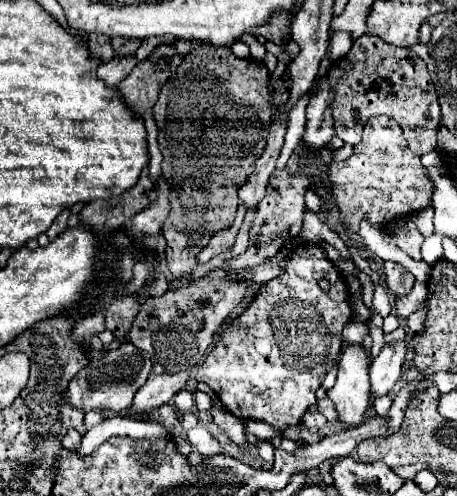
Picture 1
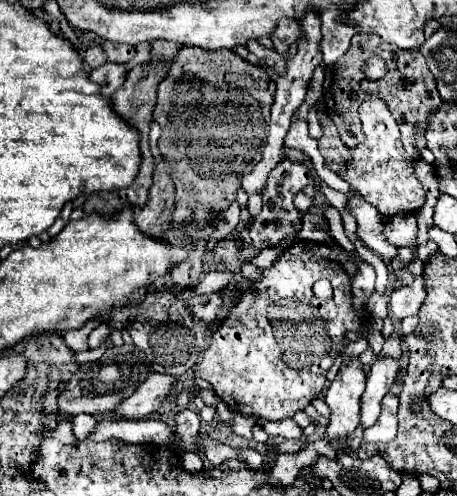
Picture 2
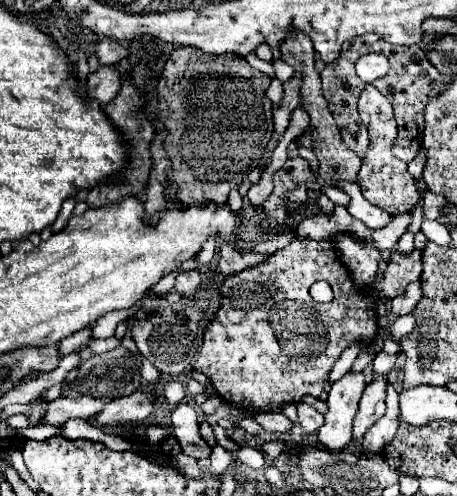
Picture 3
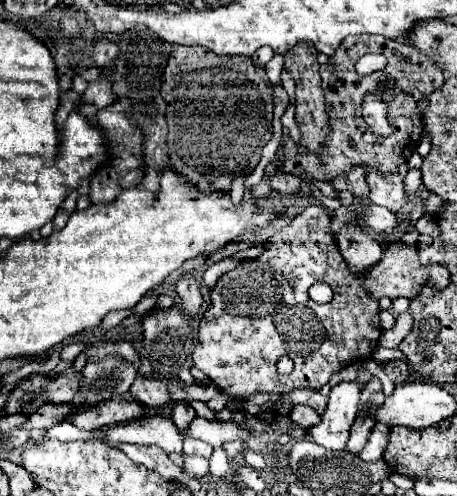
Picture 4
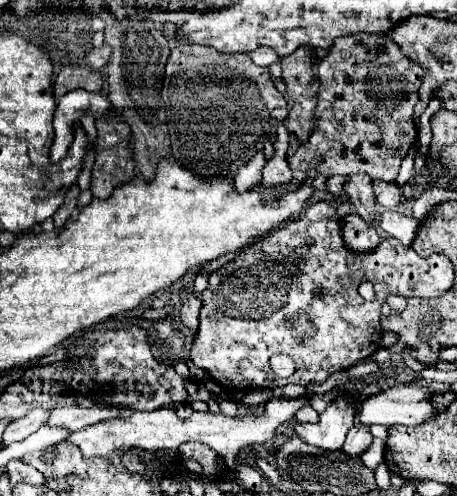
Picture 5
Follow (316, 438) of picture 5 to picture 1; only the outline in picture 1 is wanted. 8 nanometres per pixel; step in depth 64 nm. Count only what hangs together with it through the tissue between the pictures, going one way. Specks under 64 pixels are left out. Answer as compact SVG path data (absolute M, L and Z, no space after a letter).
M360 344L346 348L338 364L338 378L328 398L338 412L338 426L342 430L356 428L364 422L368 408L368 356Z

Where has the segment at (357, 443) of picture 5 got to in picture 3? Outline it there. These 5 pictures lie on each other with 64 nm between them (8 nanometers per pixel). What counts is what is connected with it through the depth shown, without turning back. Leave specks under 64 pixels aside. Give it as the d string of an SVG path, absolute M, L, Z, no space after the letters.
M374 376L374 380L366 386L362 398L360 398L360 408L354 418L354 430L352 438L356 442L362 442L364 434L370 430L370 426L384 416L386 412L386 376Z

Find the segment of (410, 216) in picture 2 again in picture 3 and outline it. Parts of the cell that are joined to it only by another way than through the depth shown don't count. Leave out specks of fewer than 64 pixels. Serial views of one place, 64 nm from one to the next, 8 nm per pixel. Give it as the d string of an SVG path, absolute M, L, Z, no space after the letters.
M400 214L400 216L394 216L392 218L392 222L386 226L386 228L382 228L382 230L372 230L372 234L370 234L370 240L374 242L374 246L376 248L380 248L380 250L390 250L390 248L394 248L396 246L396 242L398 242L398 238L406 232L406 228L408 228L408 224L412 222L412 218L410 218L410 214Z

